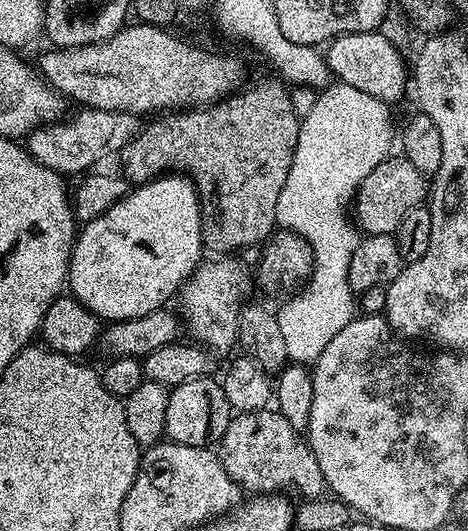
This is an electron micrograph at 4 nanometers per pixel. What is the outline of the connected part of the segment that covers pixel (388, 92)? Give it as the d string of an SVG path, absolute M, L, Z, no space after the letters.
M346 33L335 38L326 46L327 66L331 68L332 78L336 82L357 87L357 91L365 91L377 99L394 103L403 92L408 92L409 85L403 82L403 65L399 62L399 49L383 34Z

